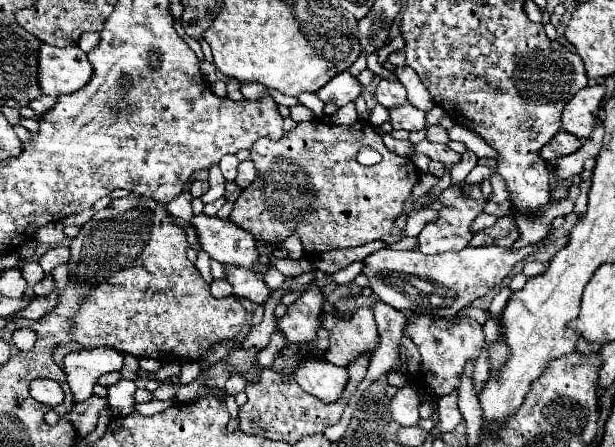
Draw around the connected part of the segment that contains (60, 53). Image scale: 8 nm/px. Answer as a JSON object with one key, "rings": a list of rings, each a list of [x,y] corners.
{"rings":[[[39,46],[39,88],[43,94],[71,94],[87,84],[93,68],[79,46]]]}

